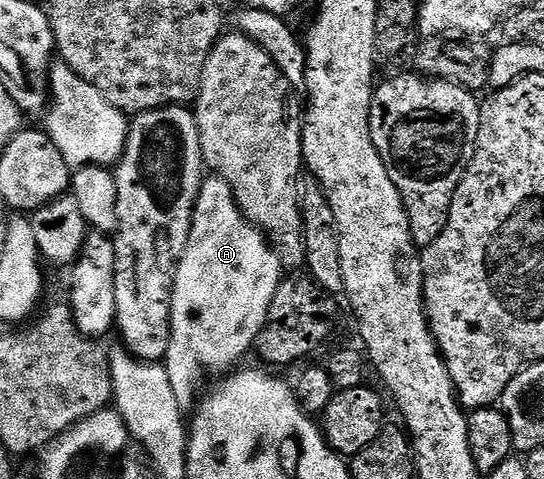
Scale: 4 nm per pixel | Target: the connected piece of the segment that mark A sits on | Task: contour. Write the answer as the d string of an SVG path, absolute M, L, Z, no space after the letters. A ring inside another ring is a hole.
M220 177L206 178L205 182L201 185L201 192L199 193L197 204L193 210L191 233L189 234L187 245L185 246L185 252L181 254L181 259L177 263L177 272L173 278L173 292L171 293L171 341L167 345L167 353L163 360L163 366L165 372L169 374L171 385L178 396L186 397L185 395L191 394L193 386L195 386L204 375L209 375L212 371L225 373L230 369L236 368L238 364L240 364L237 362L239 362L248 351L250 354L250 352L254 350L259 333L265 327L267 313L271 309L271 301L275 297L278 287L280 287L283 282L283 276L281 276L281 259L272 249L274 250L270 240L266 238L254 224L245 218L245 215L241 212L241 208L237 206L237 201L233 197L233 188Z

